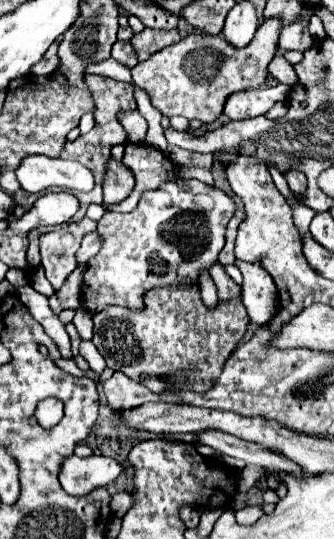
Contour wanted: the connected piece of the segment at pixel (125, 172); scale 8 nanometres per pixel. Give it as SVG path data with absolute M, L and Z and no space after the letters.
M109 160L107 166L107 178L103 182L103 204L105 206L113 206L123 202L131 192L133 192L135 180L133 180L133 172L129 172L129 168L121 162Z

